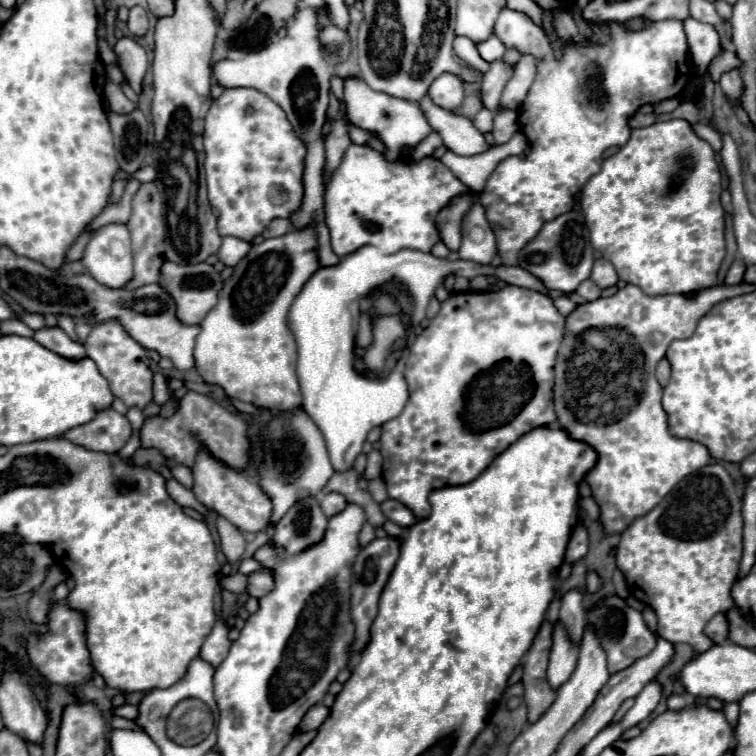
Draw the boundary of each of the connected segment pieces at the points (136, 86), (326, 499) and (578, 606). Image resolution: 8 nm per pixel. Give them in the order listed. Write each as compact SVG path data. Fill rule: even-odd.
M122 37L120 41L116 41L114 51L116 51L116 57L118 57L120 69L124 73L124 79L134 89L134 93L140 95L142 79L144 79L146 69L148 69L148 57L146 57L144 47L138 45L130 37Z
M328 493L328 495L322 495L320 497L320 509L322 513L330 519L334 517L336 513L344 511L344 507L348 505L348 501L342 497L342 495L336 495L336 493Z
M568 591L562 597L560 607L560 625L568 633L568 639L576 645L580 645L586 623L584 623L584 607L582 607L582 595L578 591Z

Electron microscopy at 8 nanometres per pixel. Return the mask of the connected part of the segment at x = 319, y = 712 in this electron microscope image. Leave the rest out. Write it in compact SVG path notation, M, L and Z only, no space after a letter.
M316 703L316 705L304 715L304 719L302 719L302 723L300 723L300 731L306 733L306 731L310 731L310 729L318 729L318 727L326 721L328 715L330 715L330 709L328 709L324 703Z

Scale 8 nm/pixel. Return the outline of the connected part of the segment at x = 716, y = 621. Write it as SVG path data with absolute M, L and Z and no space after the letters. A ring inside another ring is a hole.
M724 613L714 615L714 617L708 621L704 633L706 633L714 643L726 643L726 641L728 641L728 619L726 619L726 615L724 615Z

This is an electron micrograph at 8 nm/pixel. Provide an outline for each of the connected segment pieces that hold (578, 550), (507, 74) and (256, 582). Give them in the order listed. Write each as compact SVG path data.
M578 523L576 529L572 531L572 537L570 537L570 543L566 549L566 561L576 563L586 555L586 551L588 551L588 533L586 533L586 527L582 523Z
M494 61L490 65L490 71L482 77L482 87L480 87L480 99L486 109L490 111L498 109L500 95L510 77L512 77L512 69L506 67L502 61Z
M252 573L248 575L248 593L252 597L264 597L266 593L270 593L274 589L274 579L272 575L266 575L266 573Z

